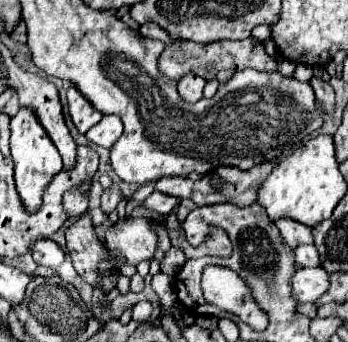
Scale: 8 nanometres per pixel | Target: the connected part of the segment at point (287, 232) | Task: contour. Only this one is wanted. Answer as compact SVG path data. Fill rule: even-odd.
M278 219L276 221L276 227L280 229L280 235L284 237L284 241L292 249L296 249L298 245L304 245L304 243L314 243L312 229L306 227L306 225L300 225L300 223L290 221L290 219Z

